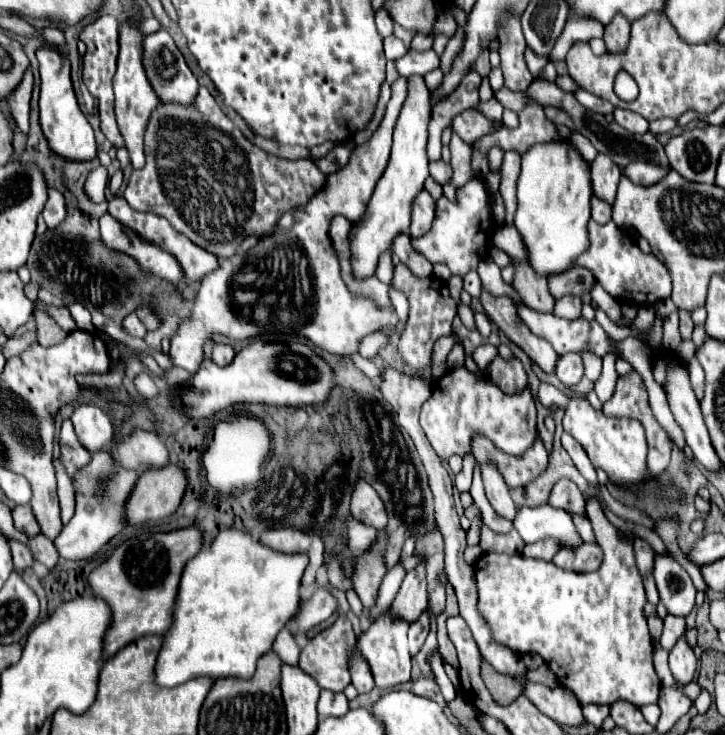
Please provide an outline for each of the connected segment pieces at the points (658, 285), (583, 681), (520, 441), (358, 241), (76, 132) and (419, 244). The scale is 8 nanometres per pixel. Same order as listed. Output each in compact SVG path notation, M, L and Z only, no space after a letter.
M594 220L588 222L588 250L574 262L576 268L586 268L594 274L594 278L604 286L604 290L616 300L628 300L636 304L656 304L658 300L670 298L672 284L666 266L652 254L642 254L638 244L628 232L620 230L616 224L608 222L604 226Z
M590 496L586 500L586 512L588 512L588 518L592 522L592 528L594 528L594 534L596 542L603 550L603 561L600 570L590 573L573 573L568 570L562 570L557 568L555 564L550 562L544 562L544 560L532 560L532 558L526 558L522 554L512 554L508 556L505 553L486 553L480 564L480 559L475 566L475 578L476 586L478 586L478 612L482 614L482 618L486 620L490 632L492 632L492 640L510 648L512 652L516 654L538 654L544 658L544 662L550 666L550 670L556 674L558 678L558 684L564 686L566 690L570 690L576 700L586 706L586 704L614 704L616 700L626 700L638 708L646 706L646 704L656 704L658 702L658 694L660 694L660 678L656 676L654 672L654 666L652 666L652 640L650 640L650 634L648 634L648 626L646 626L646 616L642 612L644 608L644 602L646 602L646 594L644 594L644 584L642 584L642 576L636 568L636 560L634 560L634 548L632 548L632 542L626 540L610 522L608 518L604 516L602 512L602 506L598 502L598 498Z
M466 366L448 370L432 390L428 402L420 412L420 426L430 440L436 454L448 460L452 454L472 454L472 438L476 434L486 436L498 450L510 456L522 456L538 438L536 428L536 404L530 392L508 396L496 384L484 376L476 376Z
M422 76L408 78L408 96L402 104L398 122L394 126L392 138L392 154L388 166L378 180L374 194L368 202L366 214L352 226L350 232L350 250L352 250L352 268L356 278L374 276L378 258L384 250L390 250L394 236L400 232L408 232L410 226L410 204L414 196L424 188L424 180L428 178L428 156L426 156L426 142L428 142L428 122L430 122L430 90L424 84Z
M44 46L36 50L36 58L40 64L40 124L50 142L50 148L68 158L68 160L92 160L96 158L96 140L94 130L82 114L72 80L70 80L70 60L52 46Z
M472 178L466 186L458 188L458 204L452 204L444 196L438 200L436 218L428 234L412 240L414 248L424 254L432 264L446 264L452 274L464 276L470 270L476 270L478 262L486 254L486 244L490 234L494 232L494 218L490 208L490 196L486 192L486 184L482 180Z

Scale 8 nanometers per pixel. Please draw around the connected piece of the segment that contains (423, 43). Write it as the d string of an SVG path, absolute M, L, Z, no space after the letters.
M416 34L414 36L414 40L412 40L412 44L410 44L410 48L412 50L416 50L416 52L424 52L424 50L430 50L432 48L432 40L434 40L434 36L432 38L424 38L422 34Z

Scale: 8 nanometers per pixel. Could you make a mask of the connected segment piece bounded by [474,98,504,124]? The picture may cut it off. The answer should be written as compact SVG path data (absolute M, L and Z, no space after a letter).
M494 98L488 100L488 102L476 104L474 110L482 112L482 116L486 116L490 122L494 122L494 124L502 124L502 110L504 110L504 108L502 108Z

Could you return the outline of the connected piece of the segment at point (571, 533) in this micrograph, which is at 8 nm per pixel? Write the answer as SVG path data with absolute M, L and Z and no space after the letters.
M550 504L520 508L514 520L514 528L520 532L524 542L554 538L562 550L574 550L582 544L572 516L566 510L552 508Z

